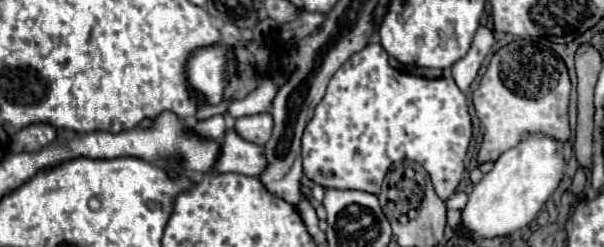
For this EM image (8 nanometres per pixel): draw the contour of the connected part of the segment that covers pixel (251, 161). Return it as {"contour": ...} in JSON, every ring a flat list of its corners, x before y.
{"contour":[[234,128,226,130,222,140,222,158,218,158,218,166,214,166,212,174,222,172,238,172,244,176,258,176,266,166,264,148,258,144,246,142,238,136]]}

